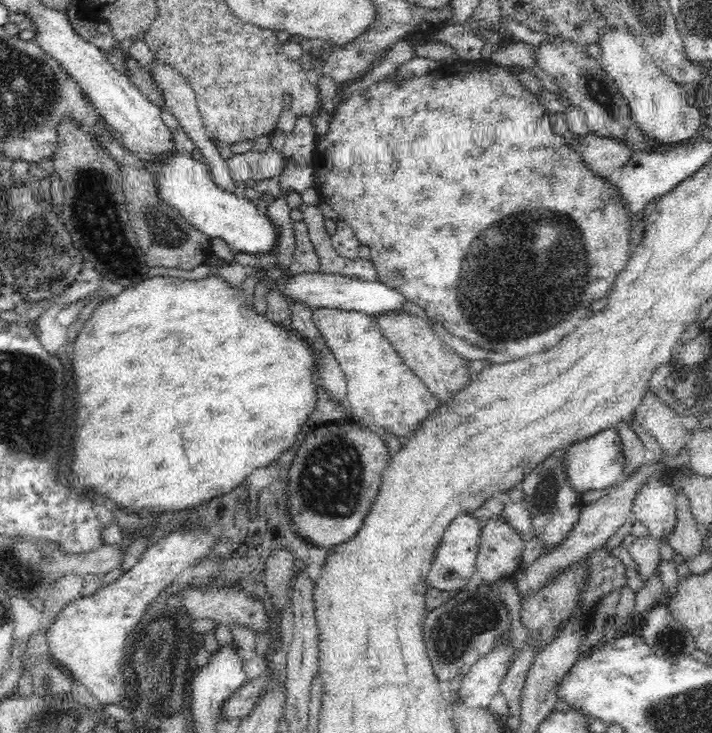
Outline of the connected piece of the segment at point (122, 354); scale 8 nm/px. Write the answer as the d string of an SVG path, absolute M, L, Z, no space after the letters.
M210 274L199 280L184 280L174 276L155 276L144 279L140 284L136 286L130 286L130 288L124 288L120 290L119 294L115 297L110 296L105 301L102 301L92 312L92 316L85 322L80 335L74 341L74 360L72 360L72 372L74 372L74 384L76 384L76 412L74 412L74 422L76 422L76 428L80 432L74 432L74 474L79 477L78 481L69 483L72 485L80 485L81 488L90 488L102 496L106 496L106 502L110 502L113 506L124 507L126 515L136 513L142 508L147 508L150 512L170 512L174 510L186 510L186 508L192 508L196 504L202 504L212 500L216 496L222 496L233 492L241 482L244 482L250 473L257 468L264 468L270 463L276 462L280 458L280 454L284 450L288 450L294 440L296 440L296 434L300 430L300 426L308 420L308 416L312 414L314 408L316 408L316 400L318 400L318 394L316 388L318 384L314 380L314 374L316 374L316 368L318 368L318 361L316 361L316 351L312 347L308 346L308 341L304 339L296 330L288 330L283 328L282 325L272 323L268 319L267 315L260 315L256 312L252 304L248 302L246 294L241 286L231 286L228 282L224 281L218 274Z

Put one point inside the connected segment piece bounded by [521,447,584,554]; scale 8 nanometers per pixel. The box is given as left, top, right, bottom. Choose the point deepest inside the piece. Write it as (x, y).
(555, 506)

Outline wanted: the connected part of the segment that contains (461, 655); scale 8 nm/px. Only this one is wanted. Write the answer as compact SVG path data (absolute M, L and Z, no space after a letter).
M481 583L472 591L456 592L454 598L430 611L422 622L422 635L438 682L454 680L457 675L468 673L480 658L503 639L503 634L510 631L511 619L506 605L498 602L492 585L488 583Z

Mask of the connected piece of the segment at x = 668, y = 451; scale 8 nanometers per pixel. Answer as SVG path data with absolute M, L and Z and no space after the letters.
M645 392L634 411L634 416L638 424L654 436L664 454L670 459L689 443L688 431L682 423L684 417L660 400L657 392Z

